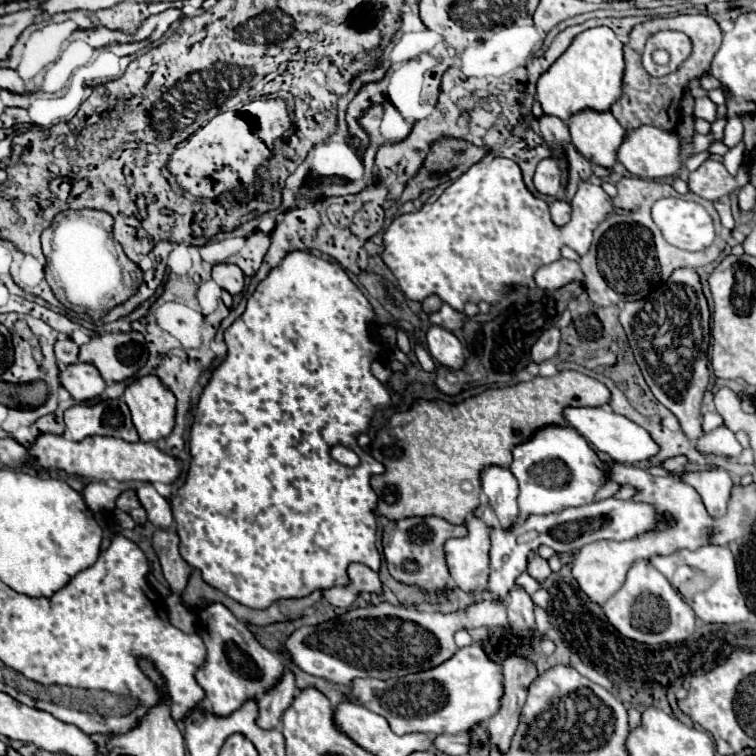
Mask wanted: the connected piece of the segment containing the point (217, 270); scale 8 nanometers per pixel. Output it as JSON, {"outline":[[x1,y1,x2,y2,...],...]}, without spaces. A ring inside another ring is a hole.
{"outline":[[216,264,212,268,212,280,232,296,244,288,244,272,234,264]]}

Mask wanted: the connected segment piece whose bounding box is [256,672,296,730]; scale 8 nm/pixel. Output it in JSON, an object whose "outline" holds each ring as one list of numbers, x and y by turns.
{"outline":[[286,672,272,692,256,698,258,712,260,712,256,722,258,722,260,728,272,730,272,728,278,726,284,710,288,710,288,706,294,700,294,690,296,690,294,676,292,676,292,672]]}

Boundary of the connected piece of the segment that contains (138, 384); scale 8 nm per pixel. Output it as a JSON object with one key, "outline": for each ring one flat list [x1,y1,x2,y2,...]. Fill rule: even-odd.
{"outline":[[156,376,136,380,126,388,122,398,130,408,132,422,142,442,158,442,172,432,176,398]]}

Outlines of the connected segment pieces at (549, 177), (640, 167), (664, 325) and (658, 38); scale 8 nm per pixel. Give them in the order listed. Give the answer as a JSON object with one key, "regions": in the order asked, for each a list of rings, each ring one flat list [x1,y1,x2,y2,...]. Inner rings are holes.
{"regions":[[[544,158,534,174,534,188,546,196,558,196,562,190,562,172,554,158]],[[640,126,638,130,630,132,618,150,618,160,634,176,646,178,646,180,660,180,660,178,676,176,684,162,680,154,680,138,674,132,666,132,654,126]],[[692,268,676,270,662,292,654,292,648,298,636,302,624,302,620,310,620,324,626,330,628,344,642,370,642,376,656,396,680,422,682,432,692,446,702,454,716,454,736,458,742,454,742,446,734,432,726,426,718,426,712,432,702,430,702,398,708,388,708,340,710,340,710,310,702,294,700,278]],[[658,32,654,34,644,48,644,68,651,76,665,74,667,70,676,70,692,52,692,42,682,32],[656,50,666,50,670,54,670,62,660,66,652,60]]]}

